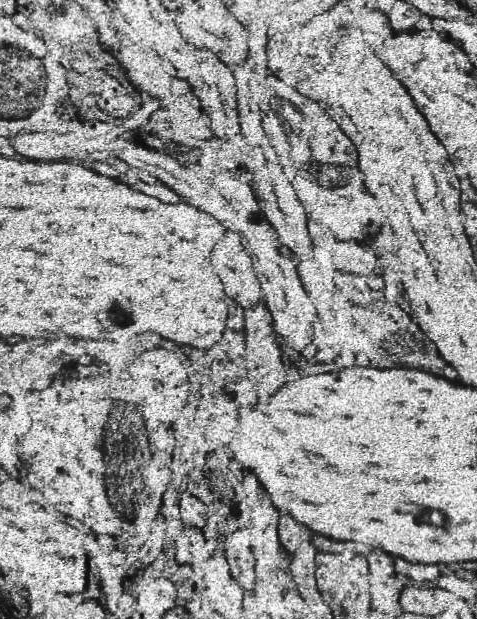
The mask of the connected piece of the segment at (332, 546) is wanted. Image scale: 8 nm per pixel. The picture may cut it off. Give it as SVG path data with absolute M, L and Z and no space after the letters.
M312 536L310 542L316 548L316 552L336 552L336 554L340 554L344 550L342 542L336 542L336 540L330 540L330 538L324 538L324 536Z

